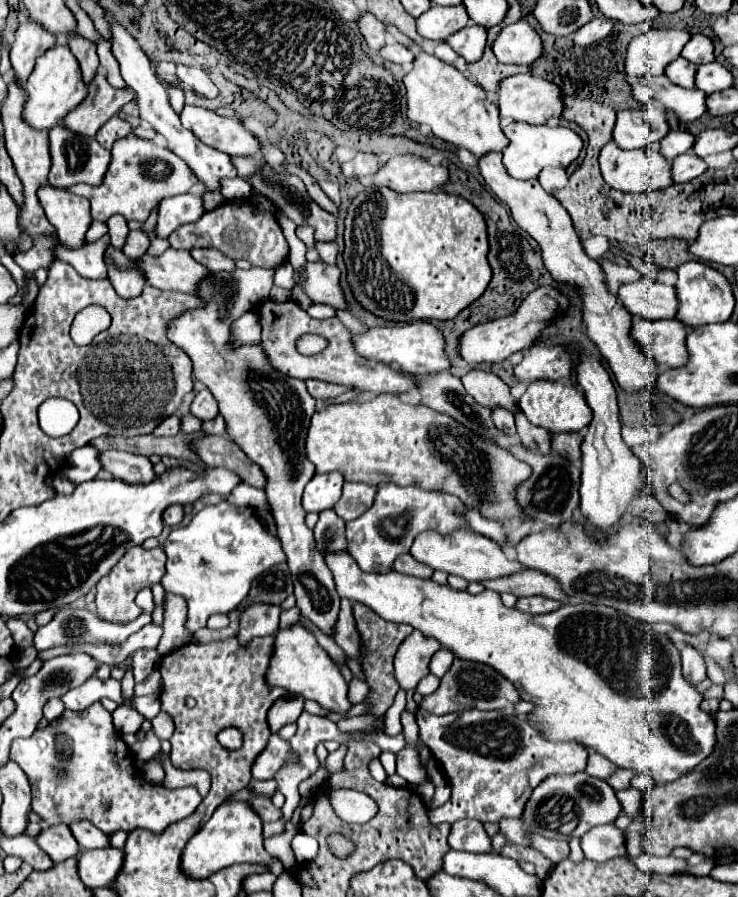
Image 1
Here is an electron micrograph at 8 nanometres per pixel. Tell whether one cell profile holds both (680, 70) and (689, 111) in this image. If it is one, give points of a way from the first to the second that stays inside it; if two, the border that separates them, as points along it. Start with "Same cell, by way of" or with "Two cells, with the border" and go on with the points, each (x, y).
Two cells, with the border (665, 74), (673, 83), (679, 84), (681, 87), (686, 87), (687, 89), (696, 88)

